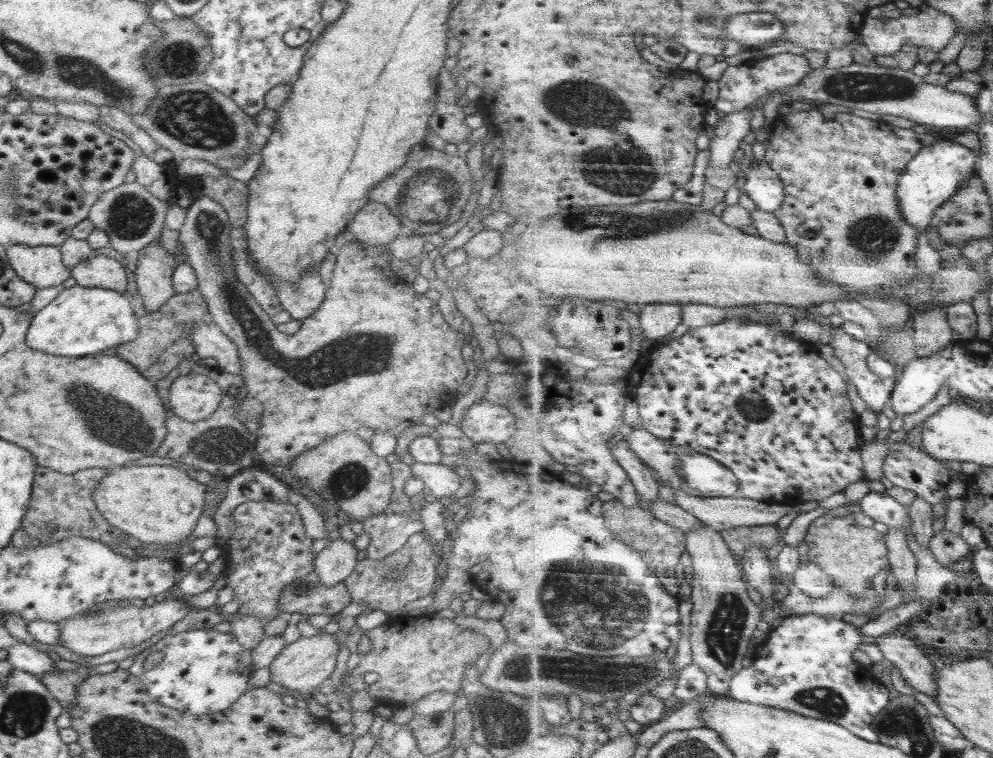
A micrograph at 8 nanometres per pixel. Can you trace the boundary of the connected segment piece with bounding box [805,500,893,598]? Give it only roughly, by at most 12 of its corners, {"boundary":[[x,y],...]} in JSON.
{"boundary":[[848,501],[810,526],[808,558],[862,598],[891,574],[887,533]]}

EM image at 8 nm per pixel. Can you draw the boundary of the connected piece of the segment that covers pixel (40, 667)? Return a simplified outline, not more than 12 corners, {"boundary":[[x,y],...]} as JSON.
{"boundary":[[19,643],[6,649],[14,669],[37,677],[56,671],[46,651]]}

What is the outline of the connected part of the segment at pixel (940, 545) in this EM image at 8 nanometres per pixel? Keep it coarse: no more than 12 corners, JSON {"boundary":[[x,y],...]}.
{"boundary":[[945,529],[932,538],[938,562],[954,569],[954,562],[975,549]]}

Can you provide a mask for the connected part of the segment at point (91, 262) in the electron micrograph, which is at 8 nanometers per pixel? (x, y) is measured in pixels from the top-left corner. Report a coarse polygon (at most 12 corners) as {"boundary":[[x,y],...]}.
{"boundary":[[95,256],[70,270],[76,284],[127,294],[127,269]]}

